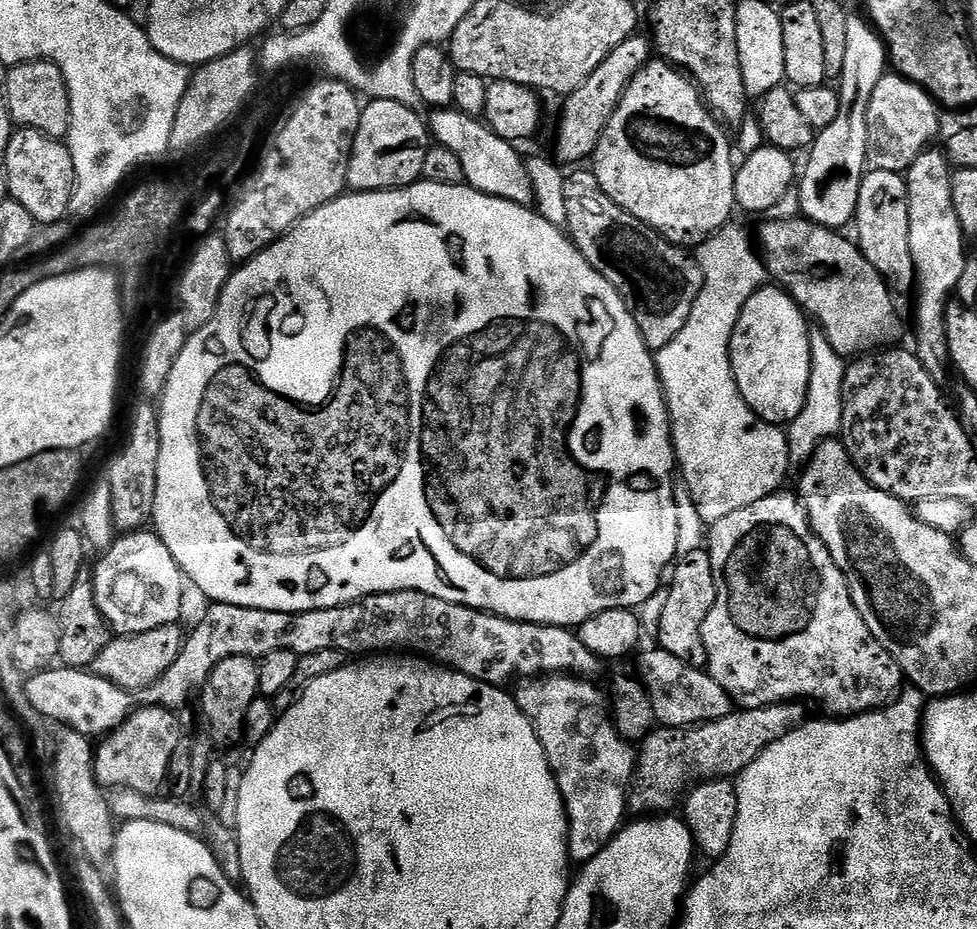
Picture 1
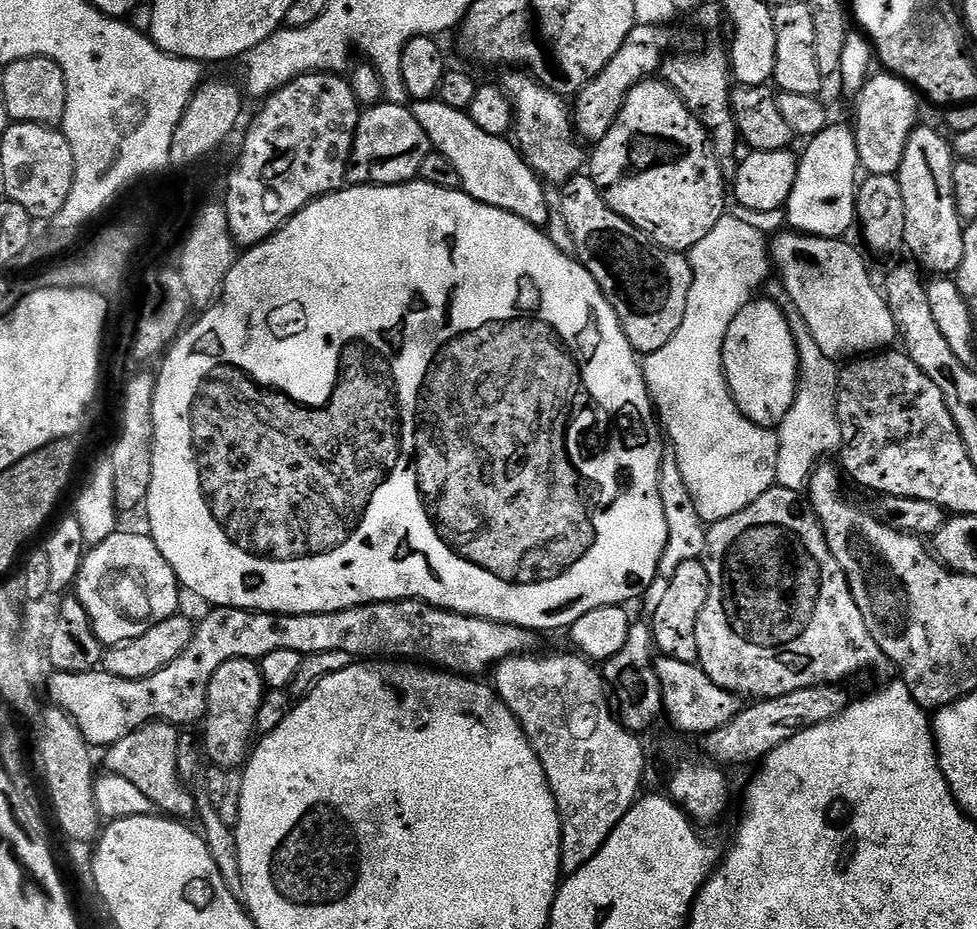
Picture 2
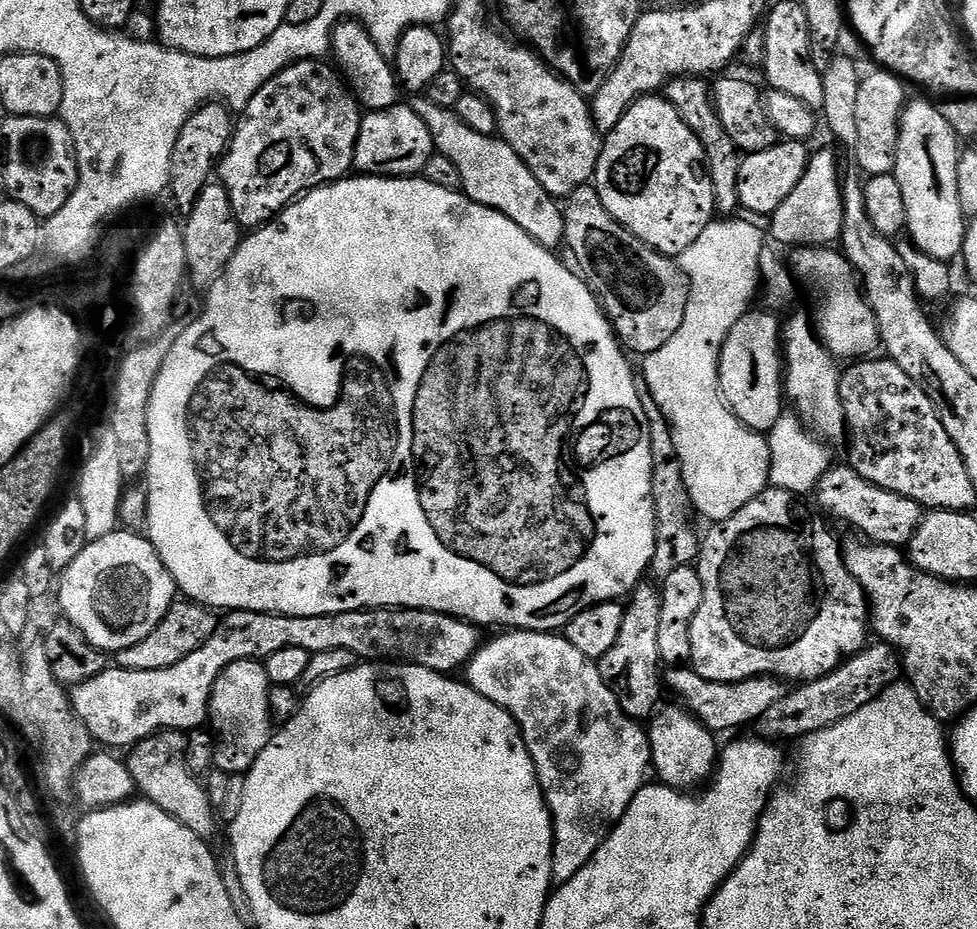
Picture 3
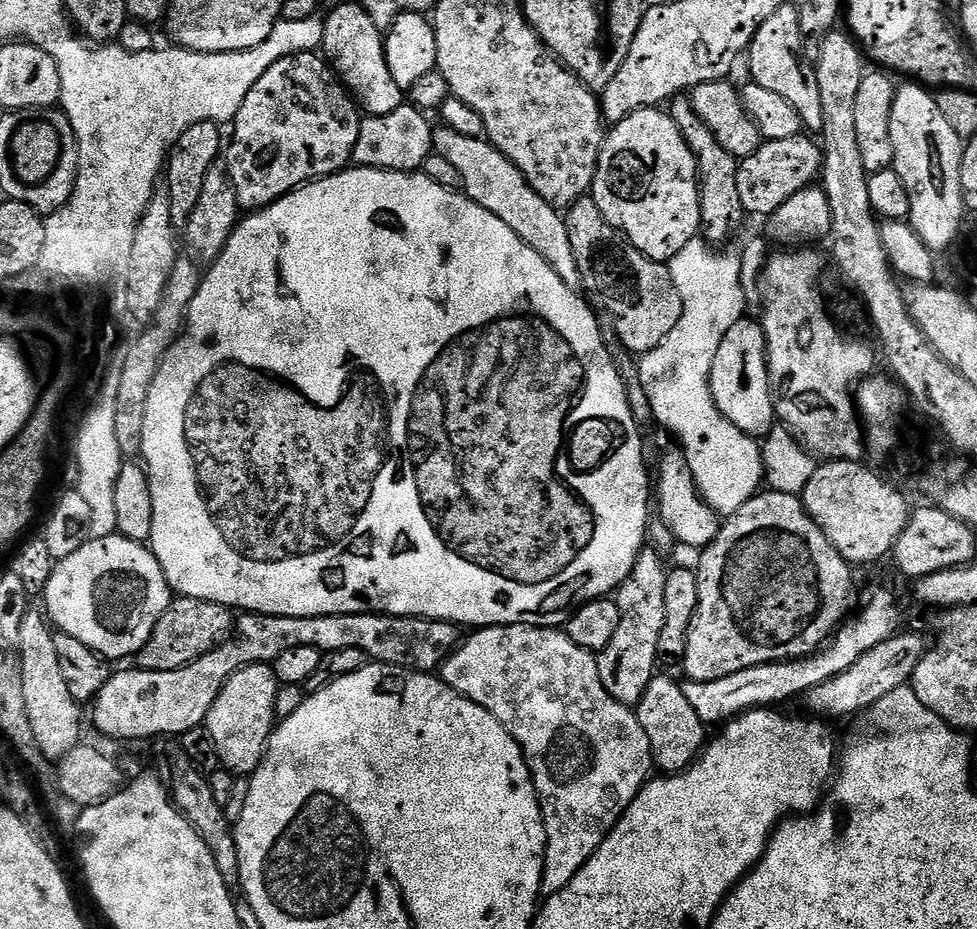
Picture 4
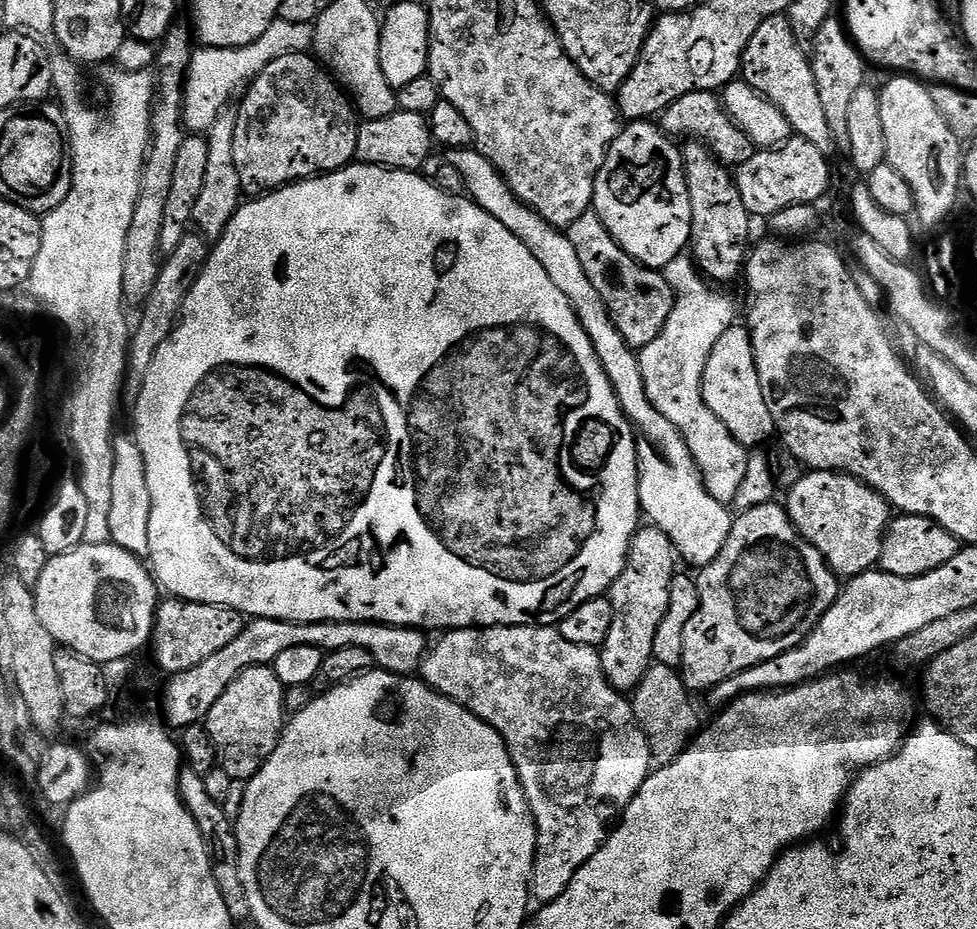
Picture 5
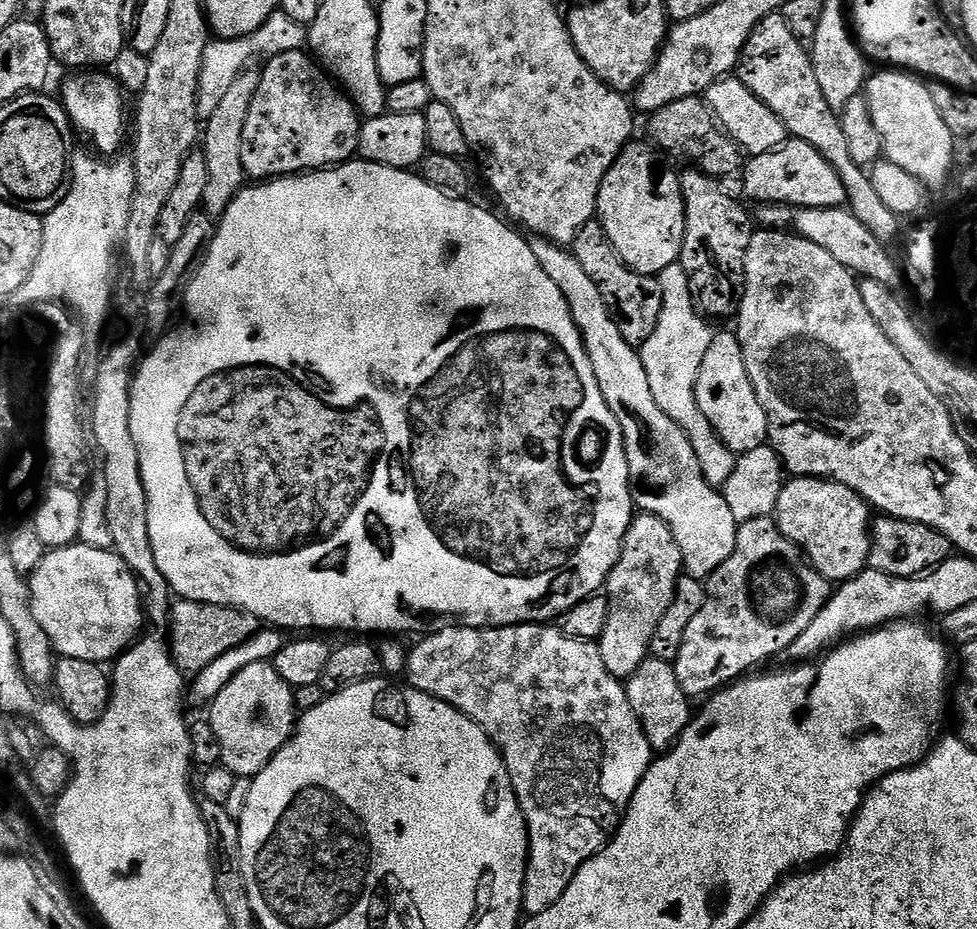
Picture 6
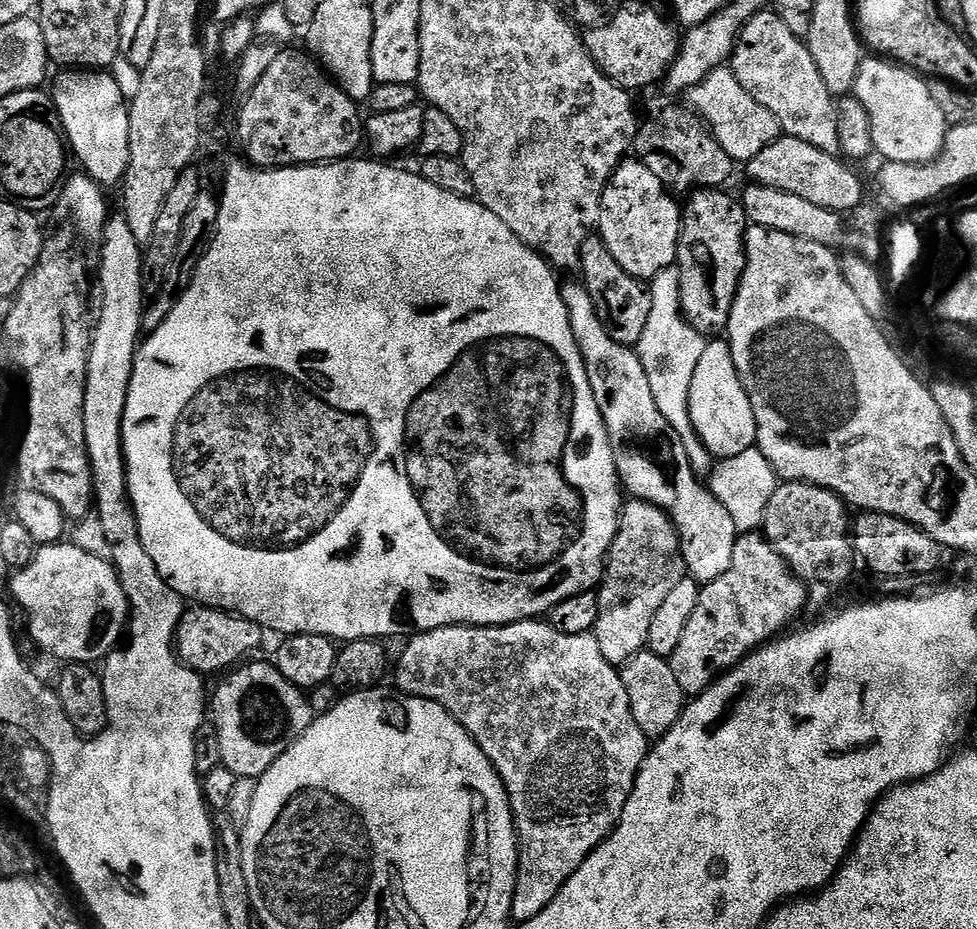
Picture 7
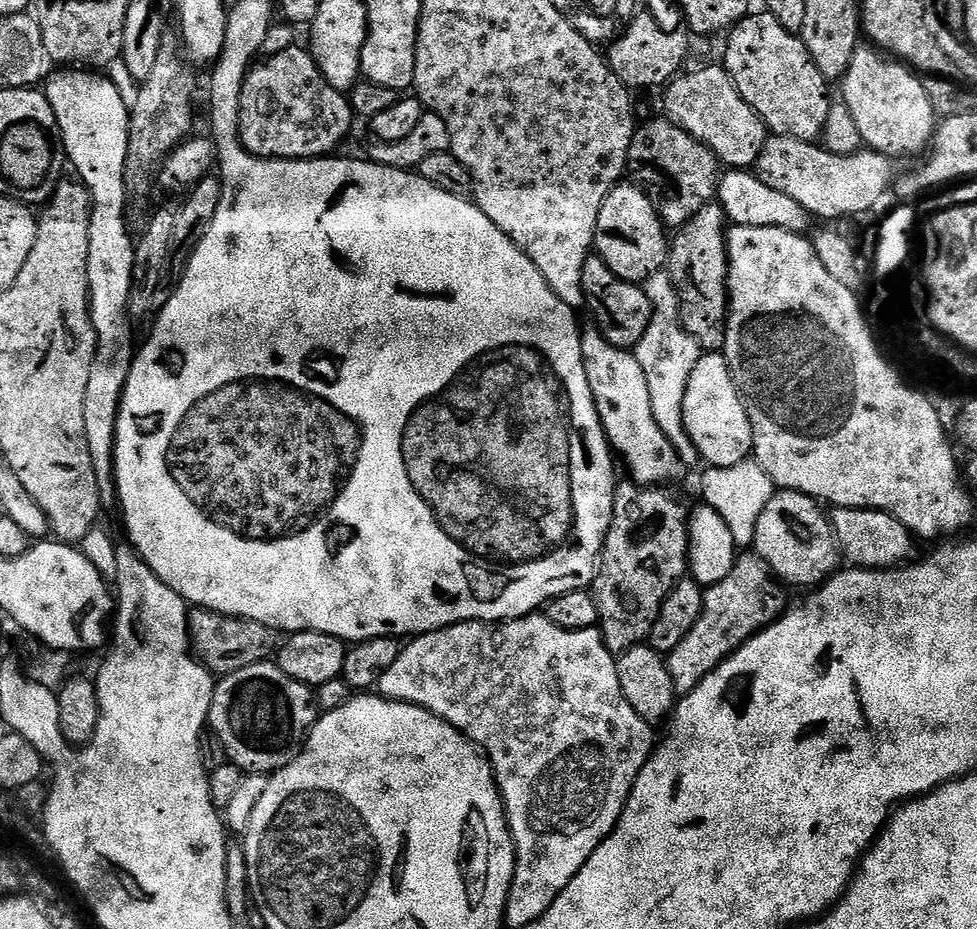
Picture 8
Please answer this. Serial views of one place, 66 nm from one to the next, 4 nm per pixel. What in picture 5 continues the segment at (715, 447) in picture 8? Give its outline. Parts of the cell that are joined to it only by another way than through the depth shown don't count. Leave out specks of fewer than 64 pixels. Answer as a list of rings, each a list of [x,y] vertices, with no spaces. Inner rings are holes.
[[[733,326],[714,342],[706,370],[702,374],[702,398],[704,404],[722,418],[722,426],[734,434],[734,438],[745,448],[752,450],[755,444],[764,444],[773,439],[776,427],[770,418],[770,406],[762,398],[762,382],[758,382],[758,366],[754,360],[752,338],[744,326]]]

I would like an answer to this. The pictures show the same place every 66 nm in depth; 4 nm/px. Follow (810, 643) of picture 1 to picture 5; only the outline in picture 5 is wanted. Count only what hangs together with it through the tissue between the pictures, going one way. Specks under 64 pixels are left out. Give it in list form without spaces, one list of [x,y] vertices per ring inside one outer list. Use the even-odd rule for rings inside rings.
[[[771,502],[743,509],[739,513],[741,516],[737,515],[733,519],[730,538],[726,538],[718,558],[714,558],[714,562],[710,562],[705,568],[699,569],[700,605],[694,614],[694,618],[690,618],[690,626],[686,626],[686,634],[684,635],[686,646],[682,650],[683,680],[686,688],[692,694],[697,694],[697,692],[707,693],[714,686],[718,686],[718,682],[726,682],[726,678],[730,678],[742,670],[750,670],[762,662],[778,658],[778,654],[782,654],[786,650],[796,648],[806,636],[812,633],[814,626],[818,626],[822,614],[826,614],[828,607],[836,602],[836,596],[842,587],[841,581],[836,573],[832,571],[831,566],[825,562],[824,555],[805,536],[801,536],[797,532],[796,527],[792,525],[792,520],[788,517],[787,507],[780,505],[779,508],[777,504],[776,502]]]

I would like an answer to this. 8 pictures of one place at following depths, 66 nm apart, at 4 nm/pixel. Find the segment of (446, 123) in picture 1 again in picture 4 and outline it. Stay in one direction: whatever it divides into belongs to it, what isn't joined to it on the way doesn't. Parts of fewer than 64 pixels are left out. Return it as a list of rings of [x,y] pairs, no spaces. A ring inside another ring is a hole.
[[[440,126],[432,133],[432,150],[435,155],[446,158],[462,174],[463,193],[469,196],[474,203],[482,206],[482,210],[490,210],[494,218],[502,218],[526,246],[535,250],[543,260],[552,267],[571,288],[581,287],[580,270],[578,262],[574,258],[574,246],[570,246],[568,237],[567,219],[553,206],[546,202],[526,182],[526,178],[503,156],[487,139],[466,138],[466,134],[458,134],[458,130],[452,130],[447,126]]]

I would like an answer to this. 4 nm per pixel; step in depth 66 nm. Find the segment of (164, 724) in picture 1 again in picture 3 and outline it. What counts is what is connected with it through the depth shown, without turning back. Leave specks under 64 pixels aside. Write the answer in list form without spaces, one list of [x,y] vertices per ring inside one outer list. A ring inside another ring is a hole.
[[[167,730],[165,732],[156,732],[150,738],[141,740],[127,753],[126,763],[130,774],[134,778],[139,795],[145,800],[150,800],[157,804],[163,812],[170,814],[179,824],[184,824],[199,840],[212,842],[216,836],[216,824],[218,825],[218,812],[213,808],[208,789],[198,779],[198,776],[192,773],[187,766],[187,735],[183,732]]]

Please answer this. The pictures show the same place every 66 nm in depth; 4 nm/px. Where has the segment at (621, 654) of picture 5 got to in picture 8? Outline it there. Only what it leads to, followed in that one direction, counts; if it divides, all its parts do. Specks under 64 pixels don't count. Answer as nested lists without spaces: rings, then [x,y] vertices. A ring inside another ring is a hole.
[[[635,482],[621,483],[616,489],[616,501],[612,510],[612,524],[604,538],[596,577],[590,591],[596,598],[600,615],[598,627],[604,636],[604,644],[613,654],[621,654],[636,645],[643,645],[660,613],[664,599],[672,593],[678,581],[685,579],[688,567],[689,509],[683,508],[674,497],[660,486],[641,486]]]

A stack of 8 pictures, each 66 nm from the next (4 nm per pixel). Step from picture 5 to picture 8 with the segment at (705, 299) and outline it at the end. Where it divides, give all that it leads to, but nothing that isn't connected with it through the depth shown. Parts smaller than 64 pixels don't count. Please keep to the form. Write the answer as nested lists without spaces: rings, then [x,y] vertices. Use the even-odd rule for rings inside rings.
[[[667,271],[654,273],[646,281],[646,291],[648,301],[652,303],[652,317],[646,334],[642,334],[636,344],[634,355],[644,371],[644,381],[648,387],[648,407],[652,410],[652,419],[660,427],[660,433],[676,447],[680,461],[686,466],[699,465],[700,451],[694,446],[694,442],[690,442],[684,429],[682,402],[690,374],[701,358],[702,349],[700,343],[680,324],[680,295]]]

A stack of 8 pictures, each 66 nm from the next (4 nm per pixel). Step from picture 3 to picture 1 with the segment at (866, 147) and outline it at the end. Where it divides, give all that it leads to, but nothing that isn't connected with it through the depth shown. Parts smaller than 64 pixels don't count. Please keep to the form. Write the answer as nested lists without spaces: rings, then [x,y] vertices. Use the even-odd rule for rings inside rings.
[[[885,74],[874,89],[874,98],[870,98],[868,107],[868,164],[875,170],[890,170],[901,174],[907,173],[908,167],[918,157],[929,151],[932,139],[940,132],[940,112],[935,100],[910,80],[899,74]]]

